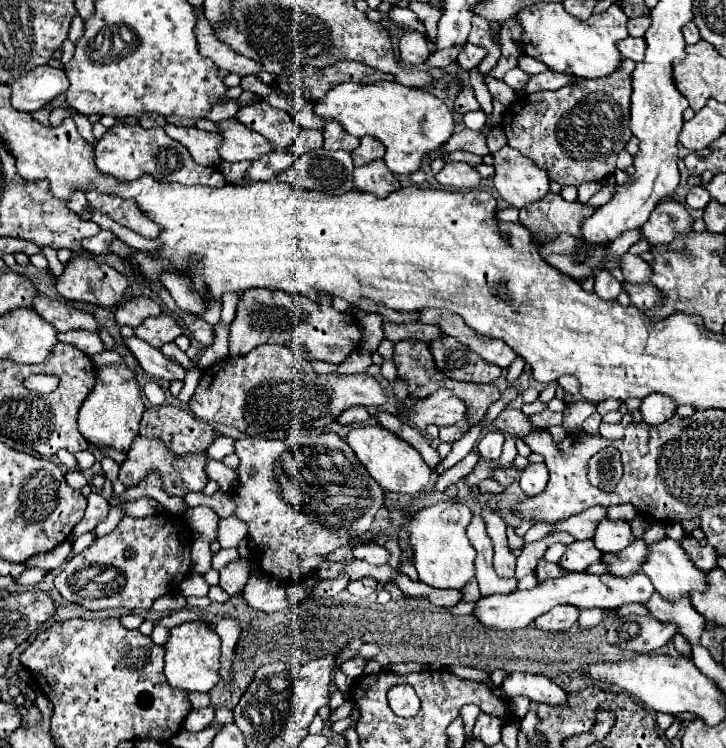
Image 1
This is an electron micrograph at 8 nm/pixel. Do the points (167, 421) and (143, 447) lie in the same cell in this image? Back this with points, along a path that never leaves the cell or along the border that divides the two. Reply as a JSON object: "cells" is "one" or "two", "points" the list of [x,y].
{"cells":"two","points":[[139,435],[148,438],[161,438],[164,442],[167,442],[172,452],[177,452],[178,454],[207,451]]}

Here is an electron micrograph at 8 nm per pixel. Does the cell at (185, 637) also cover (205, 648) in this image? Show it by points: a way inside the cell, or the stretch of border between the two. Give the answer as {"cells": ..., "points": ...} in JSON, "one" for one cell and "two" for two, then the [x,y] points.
{"cells":"one","points":[[186,643]]}

